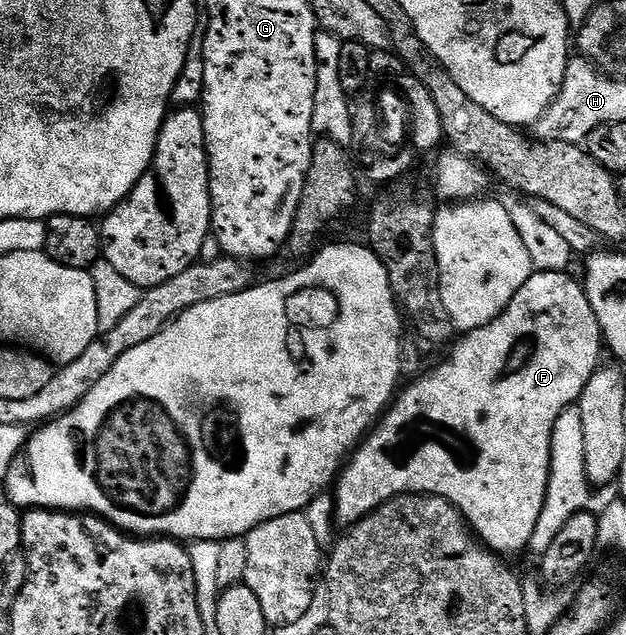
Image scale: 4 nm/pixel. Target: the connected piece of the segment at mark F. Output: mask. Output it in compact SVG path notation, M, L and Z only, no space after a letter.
M540 271L531 274L530 279L524 284L524 288L520 288L520 292L516 292L516 296L501 316L484 324L484 328L476 328L463 333L453 343L452 349L445 355L447 358L439 366L434 366L431 370L429 367L421 377L406 386L407 390L402 388L395 393L394 401L386 407L385 414L374 423L362 445L350 455L346 465L342 468L342 473L336 479L332 497L334 499L334 517L339 527L354 526L388 500L399 498L402 494L435 494L441 498L447 498L462 513L467 526L477 535L487 550L492 550L499 556L507 556L506 554L518 554L529 547L532 532L536 532L536 524L540 520L540 512L544 508L544 500L548 492L550 461L552 460L552 432L556 428L556 420L560 420L560 412L564 412L569 406L577 403L588 380L592 380L592 376L603 361L601 358L602 350L604 354L604 339L600 320L596 318L596 312L592 312L592 304L588 300L583 283L579 279L577 282L576 279L569 278L569 276L569 273L560 271Z

